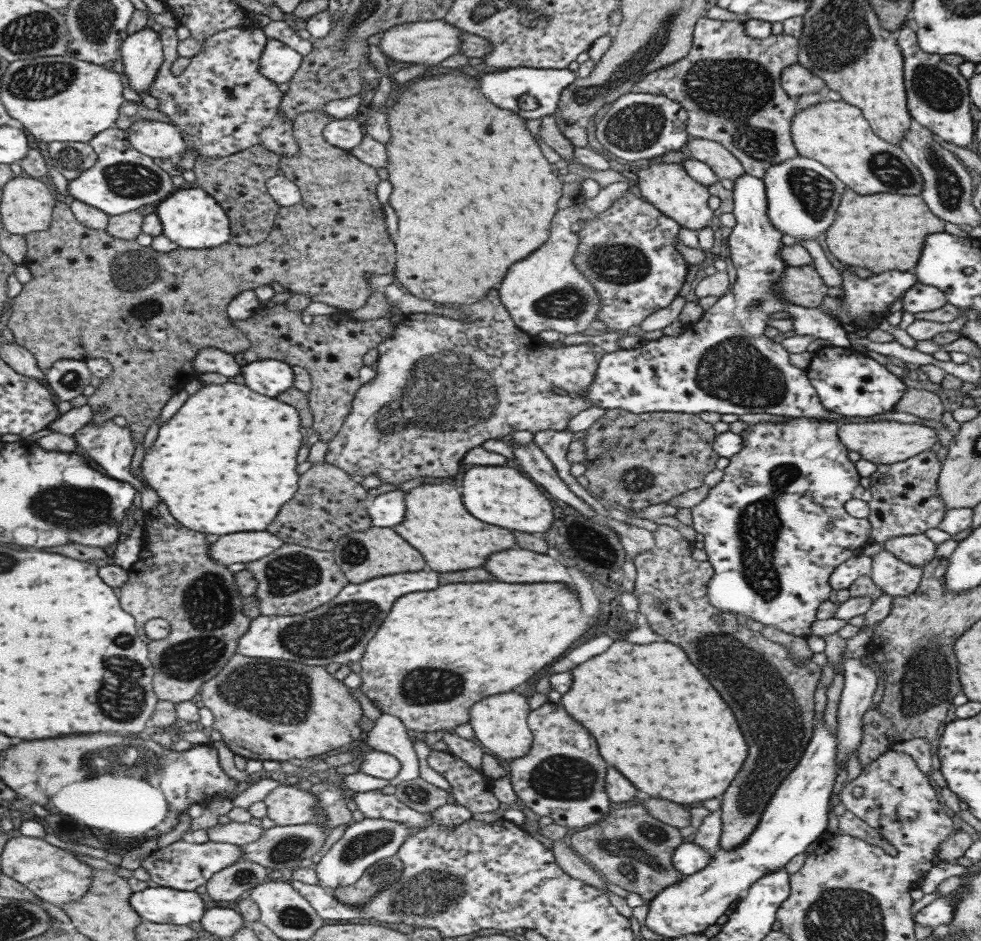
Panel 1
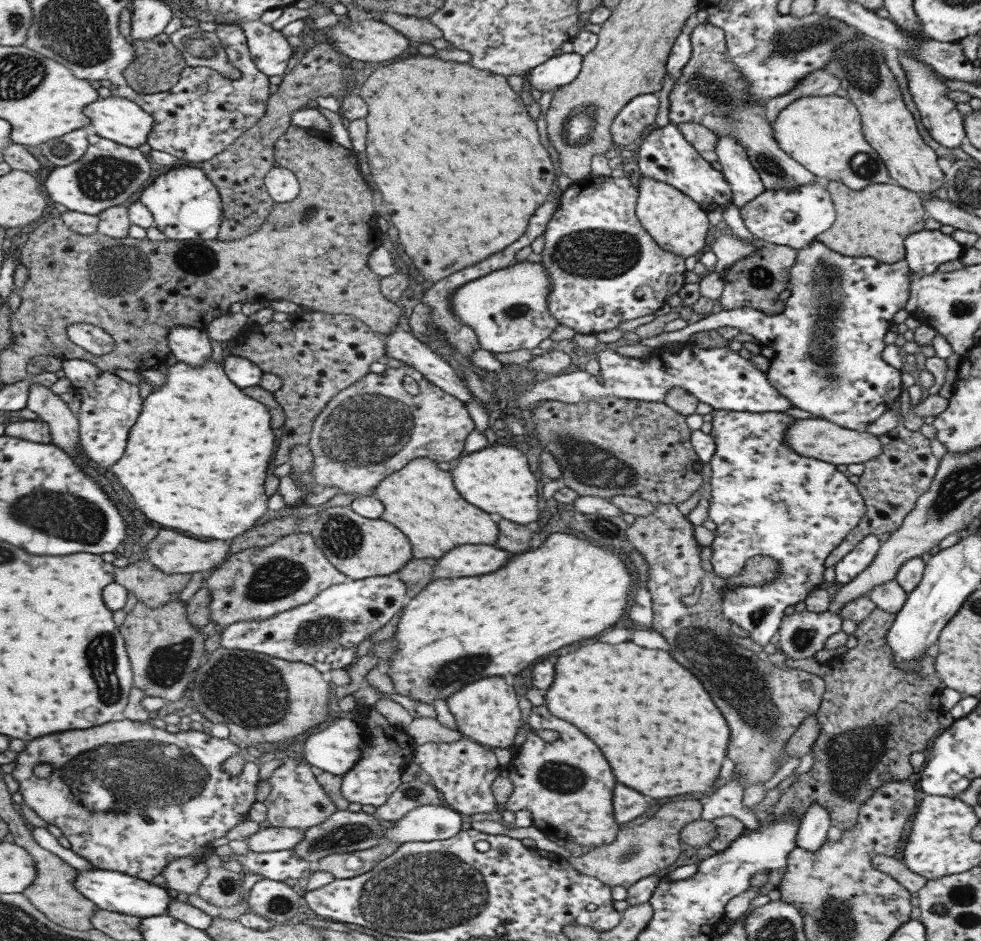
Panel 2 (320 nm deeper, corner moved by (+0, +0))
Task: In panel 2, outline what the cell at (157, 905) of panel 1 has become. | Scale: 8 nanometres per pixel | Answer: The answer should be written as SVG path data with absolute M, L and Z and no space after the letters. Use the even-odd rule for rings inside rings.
M116 870L80 871L80 876L76 878L76 886L79 887L81 894L97 903L98 909L139 917L140 919L165 915L168 900L171 898L170 891L165 887L158 887L149 881L136 879L132 875L123 874Z

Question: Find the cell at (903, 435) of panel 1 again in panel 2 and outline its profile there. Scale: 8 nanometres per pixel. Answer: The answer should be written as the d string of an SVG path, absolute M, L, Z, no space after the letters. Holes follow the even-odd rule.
M817 417L793 421L793 424L785 429L784 442L795 454L832 465L864 463L870 458L875 458L881 452L878 435L865 431L847 430Z

